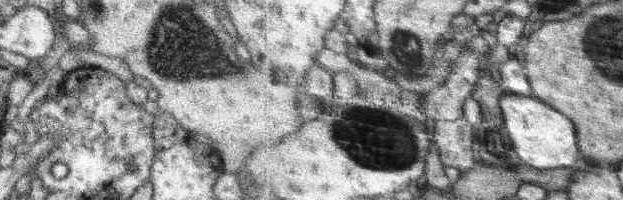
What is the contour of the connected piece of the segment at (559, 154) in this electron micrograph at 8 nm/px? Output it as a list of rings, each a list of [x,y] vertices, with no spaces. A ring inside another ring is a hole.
[[[515,93],[508,94],[502,100],[502,109],[506,115],[506,128],[516,145],[516,153],[524,163],[540,170],[574,167],[578,164],[582,156],[578,148],[578,130],[566,114],[538,98]]]

